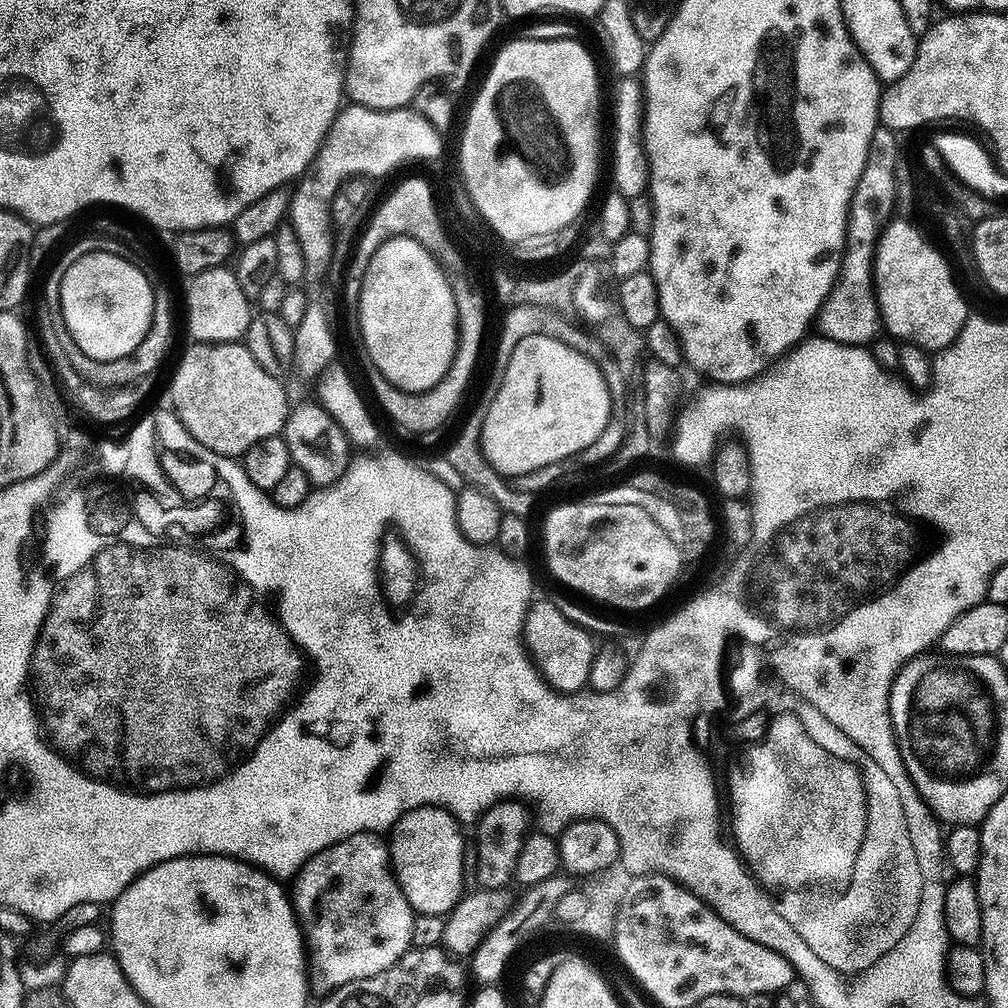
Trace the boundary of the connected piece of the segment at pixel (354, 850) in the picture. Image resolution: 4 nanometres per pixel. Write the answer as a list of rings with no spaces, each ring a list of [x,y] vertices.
[[[375,832],[354,834],[310,858],[306,866],[295,877],[294,907],[305,925],[312,924],[312,933],[306,936],[310,949],[310,968],[314,973],[314,984],[328,994],[347,984],[374,978],[390,970],[399,960],[411,952],[413,947],[416,913],[408,905],[406,894],[402,894],[396,874],[392,870],[392,850],[389,841]]]

